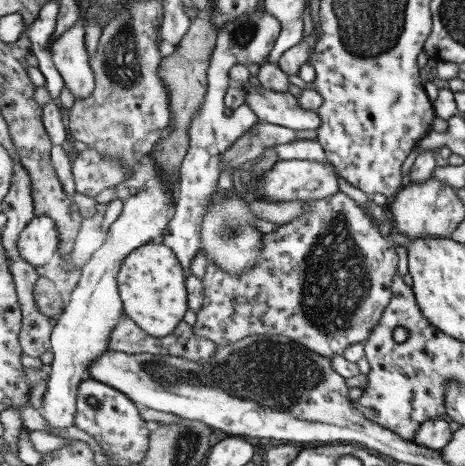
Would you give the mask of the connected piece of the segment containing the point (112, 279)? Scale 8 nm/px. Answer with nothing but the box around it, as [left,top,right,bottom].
[40,177,176,429]

